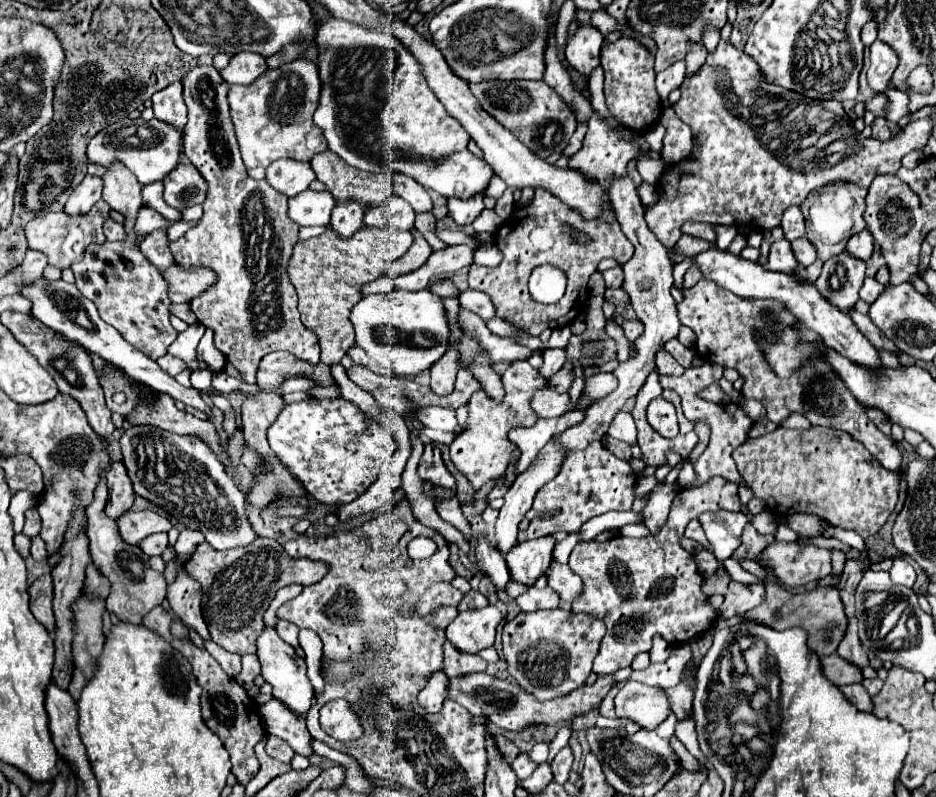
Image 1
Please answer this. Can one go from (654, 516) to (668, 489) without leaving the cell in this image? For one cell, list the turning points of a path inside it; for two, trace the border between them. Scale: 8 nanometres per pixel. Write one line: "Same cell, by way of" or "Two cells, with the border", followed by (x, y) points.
Same cell, by way of (660, 497)

